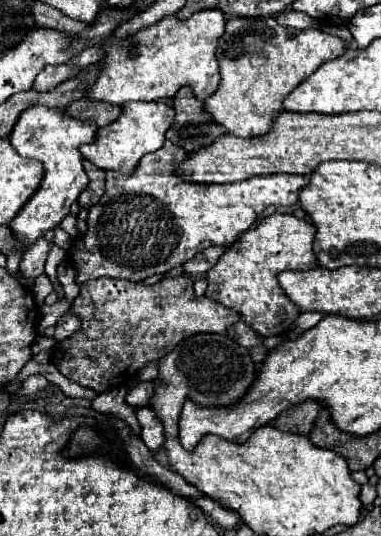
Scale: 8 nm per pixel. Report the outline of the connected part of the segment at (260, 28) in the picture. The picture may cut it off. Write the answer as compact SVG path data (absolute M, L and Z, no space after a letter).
M230 18L226 22L226 30L218 42L216 58L220 62L220 86L216 94L210 94L204 100L204 112L212 116L218 126L224 126L230 134L248 138L248 136L262 136L264 130L270 128L272 118L282 110L284 96L296 88L304 78L308 78L322 62L338 58L344 54L346 44L332 34L324 34L322 30L308 28L288 28L280 26L274 18Z

